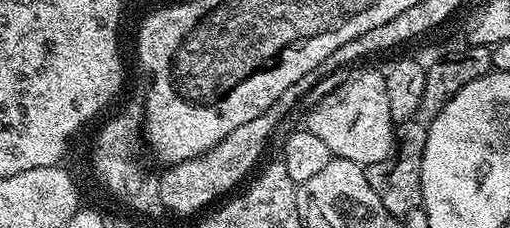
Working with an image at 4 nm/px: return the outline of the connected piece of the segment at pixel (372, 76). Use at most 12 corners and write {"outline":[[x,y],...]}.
{"outline":[[354,68],[303,121],[330,155],[393,154],[384,72]]}

